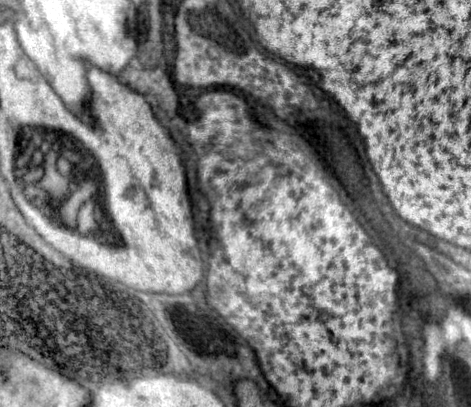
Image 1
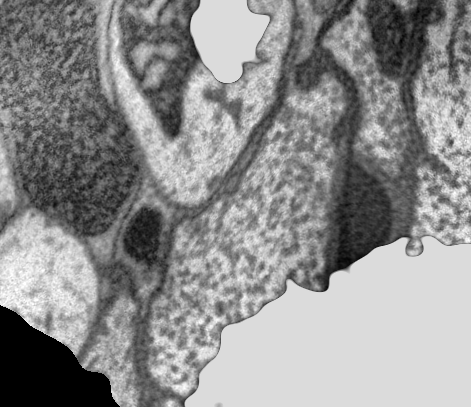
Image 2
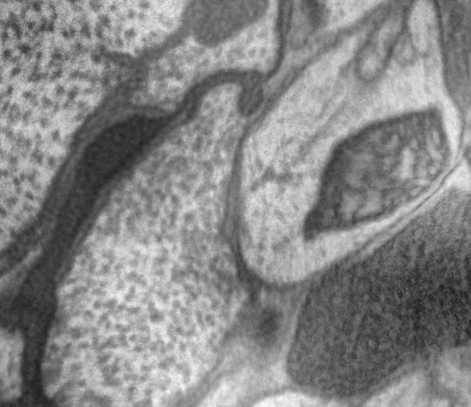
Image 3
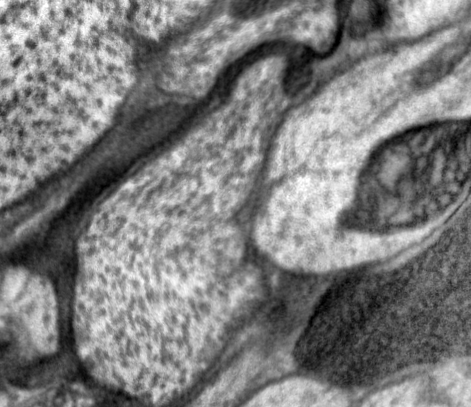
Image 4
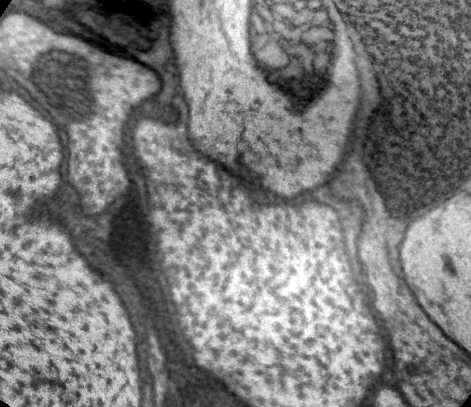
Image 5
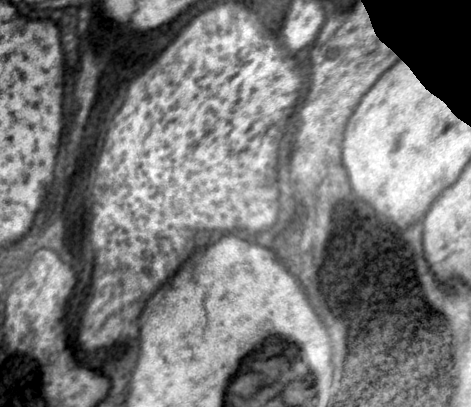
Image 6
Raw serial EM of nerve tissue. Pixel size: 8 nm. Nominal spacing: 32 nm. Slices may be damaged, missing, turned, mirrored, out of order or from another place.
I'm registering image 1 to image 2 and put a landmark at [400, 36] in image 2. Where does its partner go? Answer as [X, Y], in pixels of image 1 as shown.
[229, 21]

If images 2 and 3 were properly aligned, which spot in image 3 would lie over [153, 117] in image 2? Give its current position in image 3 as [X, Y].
[326, 237]

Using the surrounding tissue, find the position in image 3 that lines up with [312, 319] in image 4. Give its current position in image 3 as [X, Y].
[298, 333]

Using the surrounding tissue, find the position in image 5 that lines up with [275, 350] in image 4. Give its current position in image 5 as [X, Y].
[377, 229]

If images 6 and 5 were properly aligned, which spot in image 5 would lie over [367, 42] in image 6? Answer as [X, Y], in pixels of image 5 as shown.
[439, 372]

